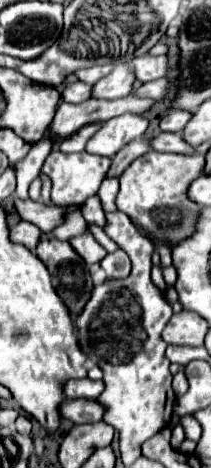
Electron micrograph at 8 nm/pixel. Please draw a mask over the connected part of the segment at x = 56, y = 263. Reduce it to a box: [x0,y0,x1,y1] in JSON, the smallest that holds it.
[36,237,94,317]

